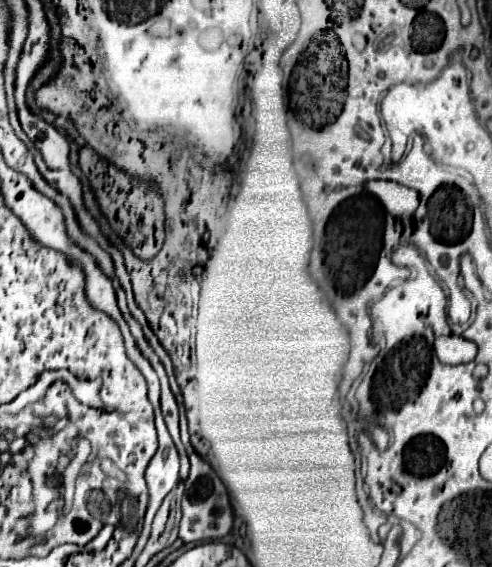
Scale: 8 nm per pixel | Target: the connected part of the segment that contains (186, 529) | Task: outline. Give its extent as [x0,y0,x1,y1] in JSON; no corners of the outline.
[180,422,234,543]

